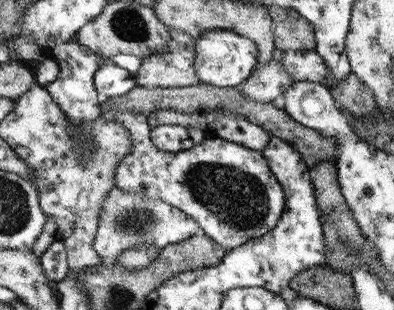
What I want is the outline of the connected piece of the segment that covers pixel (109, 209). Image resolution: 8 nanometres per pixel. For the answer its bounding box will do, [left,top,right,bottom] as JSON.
[94,187,203,263]

